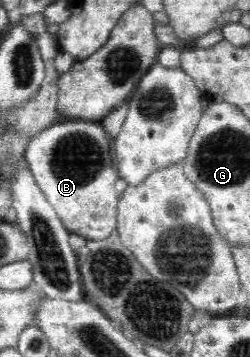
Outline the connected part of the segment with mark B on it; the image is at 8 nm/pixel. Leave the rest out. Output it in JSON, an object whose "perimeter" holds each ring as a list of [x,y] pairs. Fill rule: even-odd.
{"perimeter":[[[71,120],[64,125],[54,125],[48,130],[42,130],[26,145],[24,157],[36,185],[54,207],[66,229],[87,238],[88,241],[108,238],[114,232],[117,228],[119,202],[115,184],[119,174],[112,160],[110,141],[100,121]]]}

